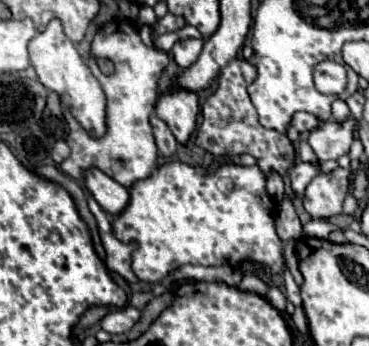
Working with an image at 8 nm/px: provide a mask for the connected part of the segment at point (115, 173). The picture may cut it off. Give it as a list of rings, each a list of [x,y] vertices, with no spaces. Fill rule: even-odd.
[[[112,20],[106,22],[92,40],[92,60],[88,60],[88,66],[92,74],[98,78],[104,94],[106,94],[106,134],[96,138],[90,132],[86,132],[78,120],[70,114],[70,110],[64,106],[64,118],[68,122],[70,134],[66,138],[70,146],[70,156],[60,164],[60,168],[70,174],[72,178],[82,182],[82,172],[86,168],[96,166],[110,178],[114,178],[118,184],[130,188],[136,180],[148,178],[156,170],[158,160],[158,148],[154,144],[154,132],[150,128],[150,114],[154,110],[156,102],[156,90],[158,90],[158,78],[162,70],[168,66],[168,54],[160,50],[156,44],[146,46],[142,38],[138,36],[138,30],[130,26],[124,20]],[[96,58],[108,58],[114,62],[114,74],[106,76],[96,68]]]

